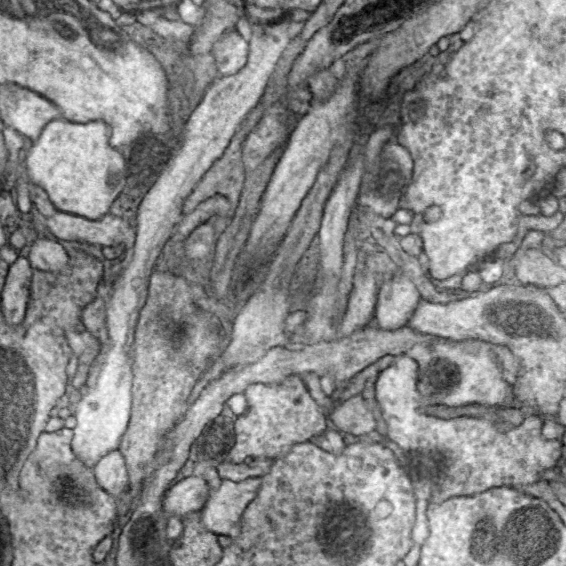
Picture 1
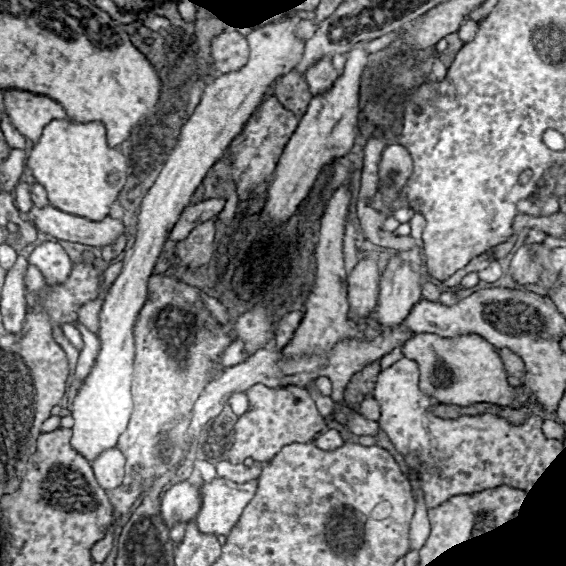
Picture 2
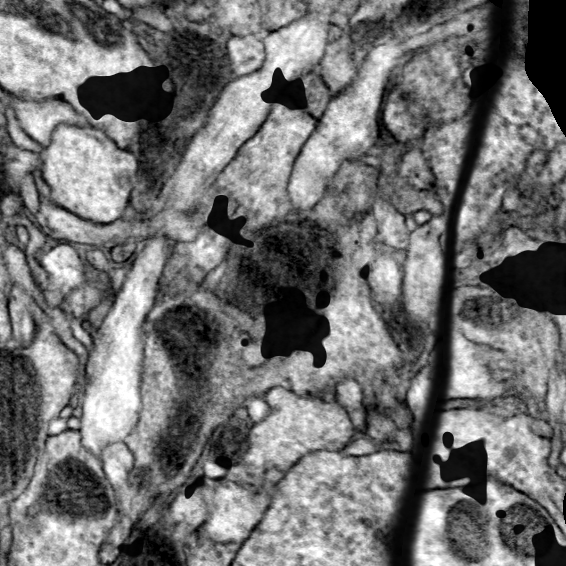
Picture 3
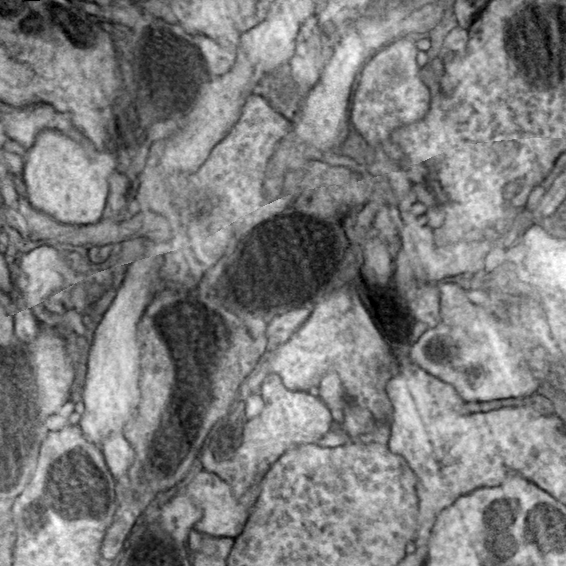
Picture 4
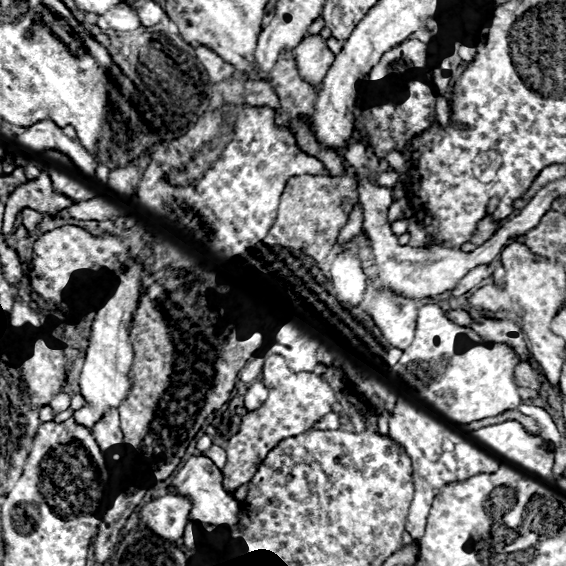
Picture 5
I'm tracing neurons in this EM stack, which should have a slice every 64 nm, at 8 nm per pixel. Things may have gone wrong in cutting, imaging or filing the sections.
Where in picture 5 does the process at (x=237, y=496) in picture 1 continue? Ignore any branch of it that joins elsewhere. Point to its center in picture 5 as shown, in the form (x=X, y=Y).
(x=212, y=505)

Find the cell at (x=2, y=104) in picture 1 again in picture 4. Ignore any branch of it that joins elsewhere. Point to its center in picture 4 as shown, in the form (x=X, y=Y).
(x=23, y=123)

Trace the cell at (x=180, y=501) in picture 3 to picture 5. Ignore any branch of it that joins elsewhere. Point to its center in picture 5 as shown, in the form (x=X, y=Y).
(x=168, y=515)

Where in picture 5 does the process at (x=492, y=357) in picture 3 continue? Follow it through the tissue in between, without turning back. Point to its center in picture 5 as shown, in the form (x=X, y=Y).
(x=527, y=382)

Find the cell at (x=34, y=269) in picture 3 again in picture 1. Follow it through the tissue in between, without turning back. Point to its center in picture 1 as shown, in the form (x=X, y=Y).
(x=4, y=380)

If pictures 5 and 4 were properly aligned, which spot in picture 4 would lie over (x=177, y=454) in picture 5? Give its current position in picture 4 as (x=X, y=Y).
(x=180, y=465)

